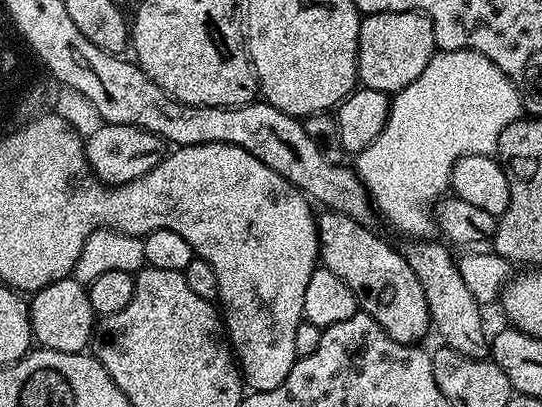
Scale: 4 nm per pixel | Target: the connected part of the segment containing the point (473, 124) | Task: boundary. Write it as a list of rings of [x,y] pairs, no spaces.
[[[443,50],[434,53],[433,58],[427,64],[427,68],[423,68],[423,72],[411,84],[407,84],[407,88],[397,91],[392,95],[389,104],[389,119],[383,128],[383,132],[379,132],[379,136],[375,136],[375,140],[371,140],[371,144],[362,154],[356,155],[355,169],[357,175],[361,177],[361,181],[365,184],[365,189],[369,191],[370,199],[375,207],[376,213],[381,214],[394,226],[397,230],[409,234],[410,239],[425,240],[430,237],[431,232],[434,233],[435,221],[434,215],[431,213],[430,207],[434,205],[450,189],[449,177],[453,175],[453,165],[457,163],[458,158],[467,156],[468,154],[487,154],[492,155],[497,148],[497,141],[503,132],[503,128],[507,124],[517,121],[522,117],[523,107],[517,92],[516,86],[509,81],[509,78],[501,71],[486,54],[481,54],[477,50]]]

